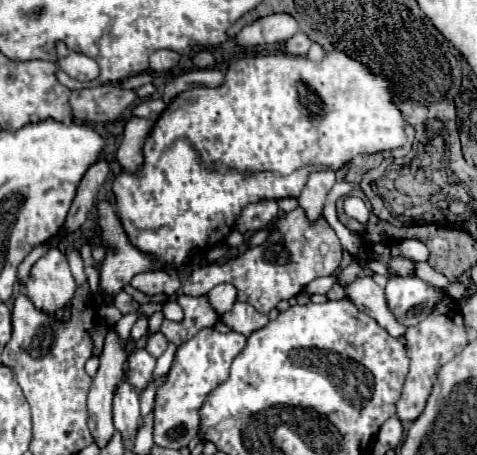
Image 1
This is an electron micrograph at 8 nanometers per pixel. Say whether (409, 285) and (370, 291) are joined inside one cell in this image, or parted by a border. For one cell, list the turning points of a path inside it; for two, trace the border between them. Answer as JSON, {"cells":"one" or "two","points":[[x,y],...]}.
{"cells":"two","points":[[385,287],[386,300],[392,314],[396,316],[396,320],[399,320],[400,324],[404,324],[407,327]]}

